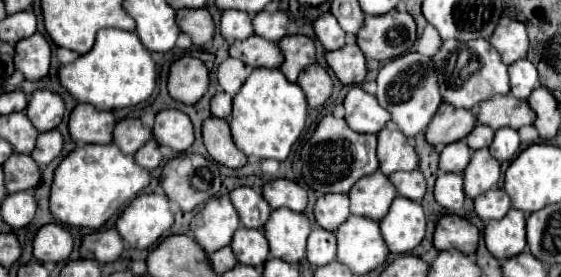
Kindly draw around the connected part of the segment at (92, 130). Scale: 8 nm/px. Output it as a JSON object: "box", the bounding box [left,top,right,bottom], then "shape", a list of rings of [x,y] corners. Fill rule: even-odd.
{"box":[69,103,115,143],"shape":[[[79,103],[69,117],[69,133],[77,143],[111,143],[115,123],[111,111],[99,111],[89,103]]]}

